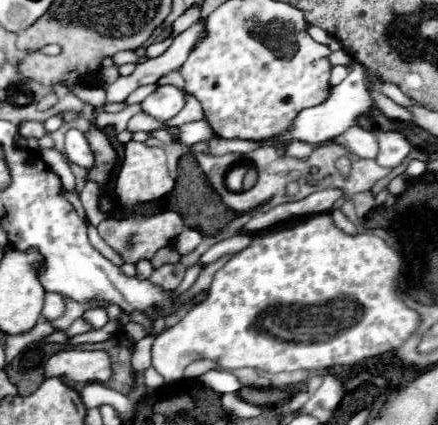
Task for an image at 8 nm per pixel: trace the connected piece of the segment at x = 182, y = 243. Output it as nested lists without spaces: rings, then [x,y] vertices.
[[[185,228],[179,236],[177,236],[177,240],[175,240],[175,248],[179,250],[179,254],[189,254],[189,252],[193,252],[195,248],[197,248],[197,244],[201,242],[201,238],[203,238],[203,234],[199,232],[199,230],[195,230],[195,228]]]

